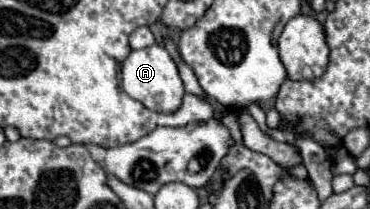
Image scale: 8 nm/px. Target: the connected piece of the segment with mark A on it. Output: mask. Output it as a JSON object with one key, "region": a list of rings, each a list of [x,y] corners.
{"region":[[[158,44],[130,52],[130,56],[122,64],[122,88],[130,98],[138,100],[148,110],[164,112],[164,114],[176,112],[186,94],[176,62],[172,60],[170,52]]]}

